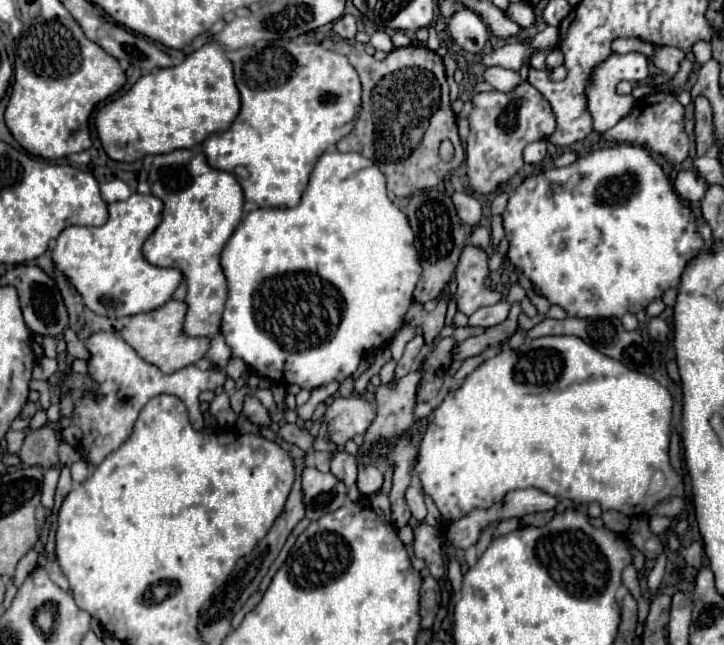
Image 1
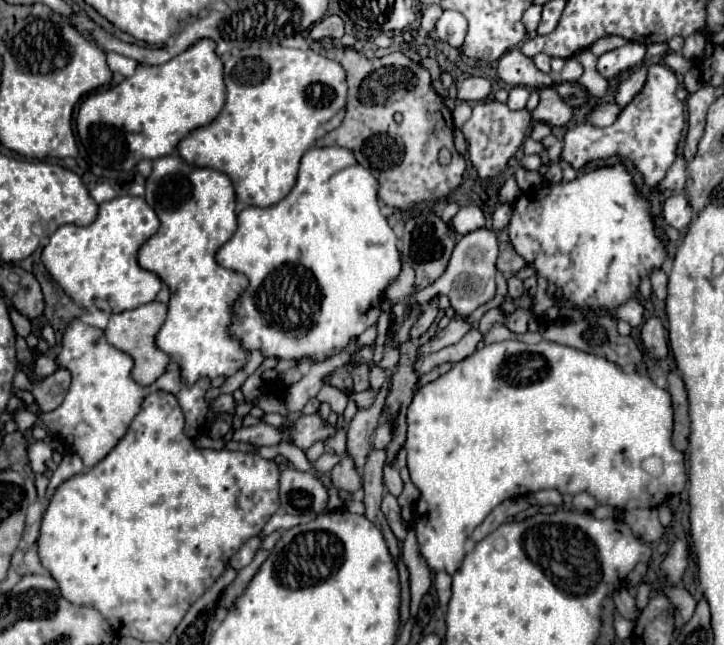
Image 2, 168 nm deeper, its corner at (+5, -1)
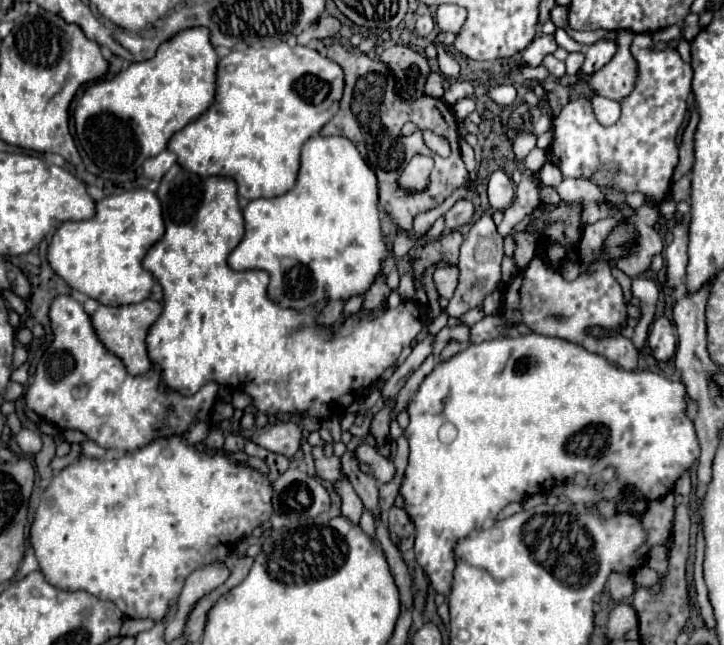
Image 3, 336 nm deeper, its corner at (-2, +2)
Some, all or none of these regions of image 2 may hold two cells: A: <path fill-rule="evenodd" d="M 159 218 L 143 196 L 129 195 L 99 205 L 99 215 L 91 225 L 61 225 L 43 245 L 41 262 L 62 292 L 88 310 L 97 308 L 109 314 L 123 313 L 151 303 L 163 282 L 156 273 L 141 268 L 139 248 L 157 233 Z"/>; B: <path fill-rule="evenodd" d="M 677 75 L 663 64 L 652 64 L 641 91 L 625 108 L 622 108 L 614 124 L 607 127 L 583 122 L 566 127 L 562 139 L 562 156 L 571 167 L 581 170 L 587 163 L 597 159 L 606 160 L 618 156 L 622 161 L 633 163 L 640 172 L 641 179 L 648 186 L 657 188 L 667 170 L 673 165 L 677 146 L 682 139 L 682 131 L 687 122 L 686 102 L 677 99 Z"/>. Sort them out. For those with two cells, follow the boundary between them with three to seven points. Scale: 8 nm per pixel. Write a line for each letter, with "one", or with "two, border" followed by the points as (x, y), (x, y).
A: one
B: one

